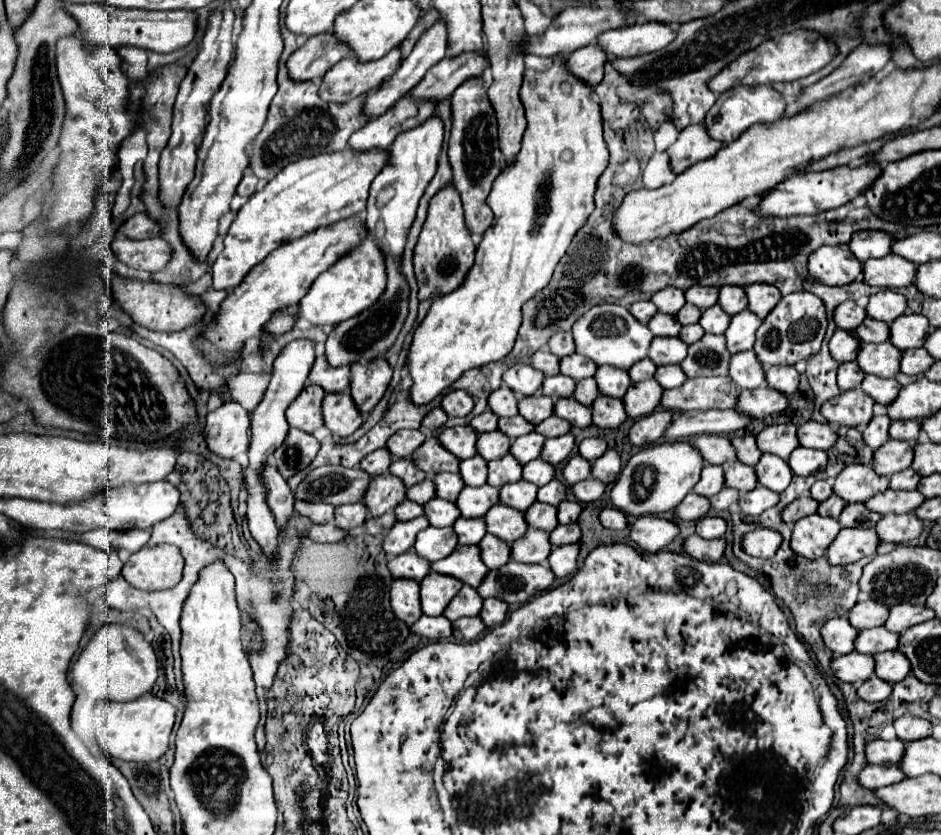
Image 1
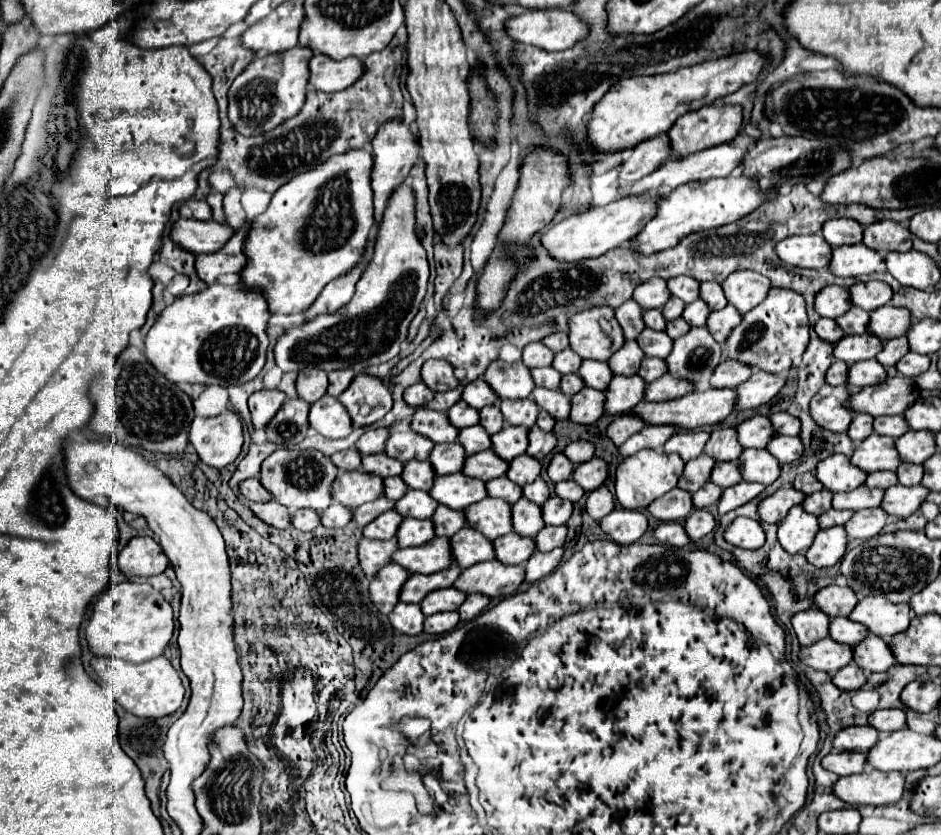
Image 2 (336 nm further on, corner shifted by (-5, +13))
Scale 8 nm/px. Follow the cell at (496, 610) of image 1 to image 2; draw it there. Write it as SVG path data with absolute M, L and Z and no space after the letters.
M478 593L468 595L466 601L458 607L460 619L462 619L462 621L470 621L470 619L478 617L478 615L488 607L488 603L490 603L490 599L488 599L486 595L478 595Z

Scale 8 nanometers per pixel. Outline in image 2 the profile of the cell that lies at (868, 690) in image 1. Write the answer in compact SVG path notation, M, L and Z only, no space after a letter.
M848 663L832 677L832 683L842 691L856 691L866 683L866 675L862 669L858 669L856 663Z

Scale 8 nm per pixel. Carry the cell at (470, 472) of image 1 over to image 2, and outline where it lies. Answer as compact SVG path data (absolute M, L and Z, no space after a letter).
M440 443L434 445L430 451L430 465L436 475L450 475L462 471L462 463L466 459L466 453L458 443Z

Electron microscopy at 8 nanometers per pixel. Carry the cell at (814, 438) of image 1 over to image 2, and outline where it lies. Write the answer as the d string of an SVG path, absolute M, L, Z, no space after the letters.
M772 413L768 419L774 427L774 433L778 433L778 435L798 435L800 423L790 413Z

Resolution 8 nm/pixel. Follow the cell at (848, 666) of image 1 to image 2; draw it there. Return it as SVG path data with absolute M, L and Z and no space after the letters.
M824 637L810 647L802 647L798 659L812 669L834 675L838 669L842 669L846 663L852 661L852 647L834 643L834 639Z

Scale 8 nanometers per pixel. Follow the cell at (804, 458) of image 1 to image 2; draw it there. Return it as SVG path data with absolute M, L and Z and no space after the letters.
M774 435L774 437L768 441L766 451L770 451L770 455L774 455L780 465L786 465L786 463L796 461L798 455L802 455L802 441L800 441L798 437Z

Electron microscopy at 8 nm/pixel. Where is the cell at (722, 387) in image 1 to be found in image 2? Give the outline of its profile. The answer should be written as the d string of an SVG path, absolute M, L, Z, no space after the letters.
M666 373L660 379L646 385L644 399L646 401L670 401L670 399L678 399L678 397L690 393L692 389L694 387L690 387L690 383L686 383L684 379L674 379L672 375Z

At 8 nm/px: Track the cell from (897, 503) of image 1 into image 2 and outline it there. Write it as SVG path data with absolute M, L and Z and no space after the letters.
M862 485L862 487L856 487L854 491L834 495L832 507L834 507L834 509L852 509L852 511L872 509L872 507L878 507L878 503L882 501L882 495L884 495L884 491L866 489L866 487Z

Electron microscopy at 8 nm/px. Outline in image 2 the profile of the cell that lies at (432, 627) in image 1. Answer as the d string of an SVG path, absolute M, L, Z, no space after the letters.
M398 603L392 613L388 615L388 621L394 631L404 633L404 635L418 635L422 631L424 615L418 605L410 603Z

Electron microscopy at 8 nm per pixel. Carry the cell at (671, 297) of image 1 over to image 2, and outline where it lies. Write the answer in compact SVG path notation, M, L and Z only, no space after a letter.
M658 277L648 279L646 283L640 283L632 295L632 299L644 309L660 309L668 297L670 297L670 291L666 287L666 281Z

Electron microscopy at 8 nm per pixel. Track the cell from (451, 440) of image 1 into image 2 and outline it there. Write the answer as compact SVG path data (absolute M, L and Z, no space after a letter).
M426 407L418 409L412 415L410 429L428 437L434 443L454 443L458 439L458 429L446 419L446 413L430 411Z

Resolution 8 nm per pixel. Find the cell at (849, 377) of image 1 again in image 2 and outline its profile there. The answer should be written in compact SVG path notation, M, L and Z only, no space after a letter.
M834 361L828 367L828 371L826 371L826 383L828 385L842 385L842 383L846 383L846 371L848 371L846 363Z

